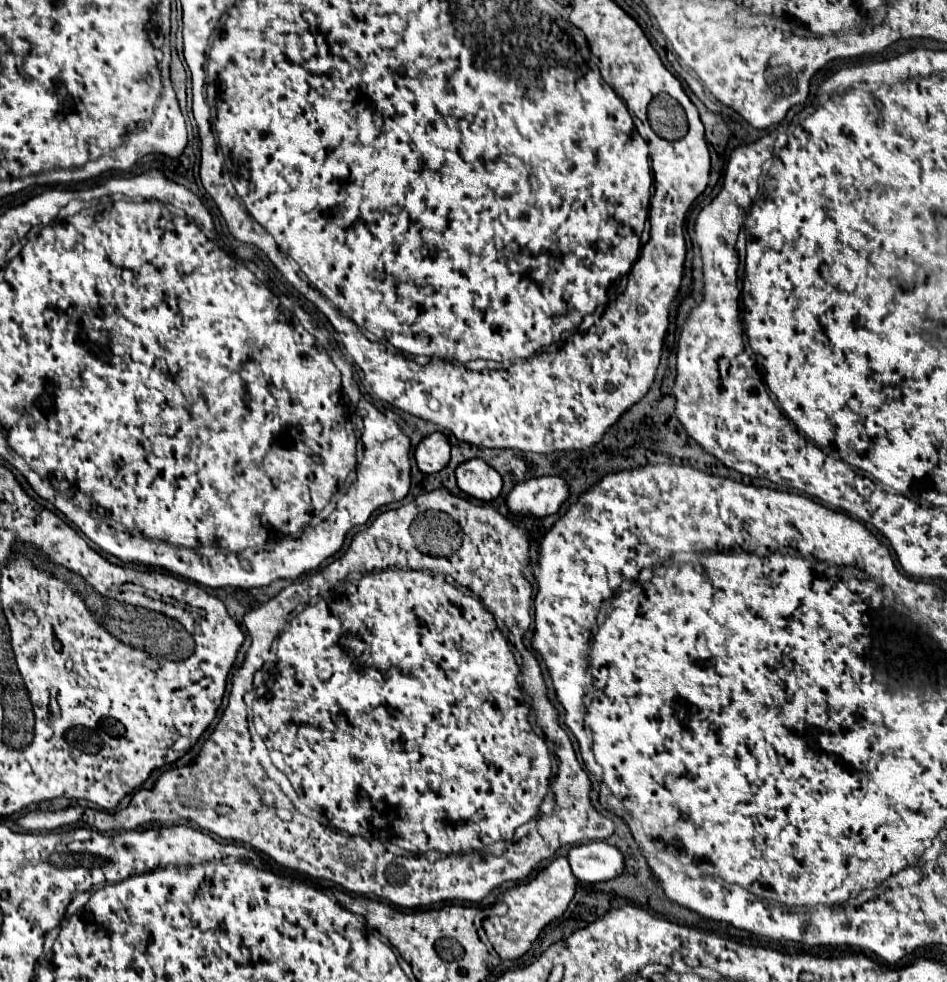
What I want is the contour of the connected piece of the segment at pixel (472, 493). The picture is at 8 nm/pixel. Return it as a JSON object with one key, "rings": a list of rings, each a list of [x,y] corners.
{"rings":[[[481,458],[467,460],[455,470],[457,488],[469,498],[491,502],[501,494],[501,476]]]}

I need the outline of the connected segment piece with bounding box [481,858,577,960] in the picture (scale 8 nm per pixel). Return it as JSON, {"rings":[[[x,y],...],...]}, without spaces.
{"rings":[[[555,858],[549,866],[537,872],[537,876],[529,882],[515,884],[509,890],[501,894],[503,902],[507,904],[507,914],[505,916],[489,916],[483,918],[483,928],[487,934],[487,940],[491,948],[497,952],[499,960],[515,960],[521,958],[531,944],[537,940],[539,932],[553,922],[555,918],[563,916],[567,910],[573,894],[575,894],[577,878],[569,870],[569,862],[565,858]]]}

